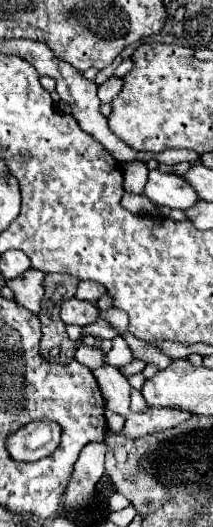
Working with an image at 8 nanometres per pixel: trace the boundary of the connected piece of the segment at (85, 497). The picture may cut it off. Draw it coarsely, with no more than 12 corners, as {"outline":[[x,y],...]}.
{"outline":[[106,443],[82,449],[66,505],[80,509],[104,473]]}

